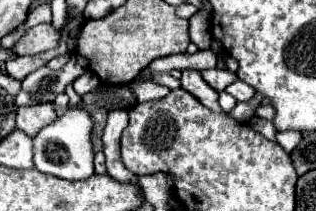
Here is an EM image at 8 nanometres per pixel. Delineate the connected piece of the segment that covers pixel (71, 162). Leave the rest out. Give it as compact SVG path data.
M68 107L62 115L58 115L46 129L40 129L32 139L34 143L34 167L42 173L80 181L88 179L94 173L94 151L92 151L92 115L82 107Z

